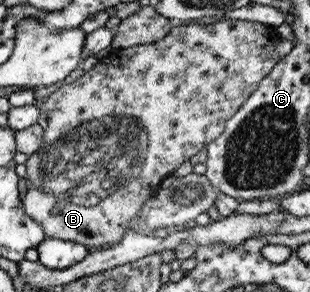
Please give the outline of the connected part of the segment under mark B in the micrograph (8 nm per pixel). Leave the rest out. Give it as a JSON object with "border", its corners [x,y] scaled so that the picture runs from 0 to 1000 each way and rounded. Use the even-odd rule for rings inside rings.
{"border":[[[732,65],[655,89],[565,82],[539,113],[539,127],[513,140],[403,168],[355,168],[345,195],[300,229],[294,243],[258,260],[232,284],[181,305],[174,318],[145,332],[142,349],[123,366],[129,380],[123,425],[139,435],[142,483],[139,500],[106,531],[90,534],[90,548],[81,555],[90,644],[81,675],[74,675],[74,719],[100,750],[139,774],[139,795],[155,815],[197,815],[261,832],[287,849],[348,846],[384,832],[416,788],[423,750],[442,740],[481,668],[500,668],[519,623],[719,455],[726,418],[797,346],[797,336],[829,305],[842,274],[903,209],[903,195],[887,182],[887,164],[906,140],[906,127],[877,89],[858,89],[823,72]]]}

